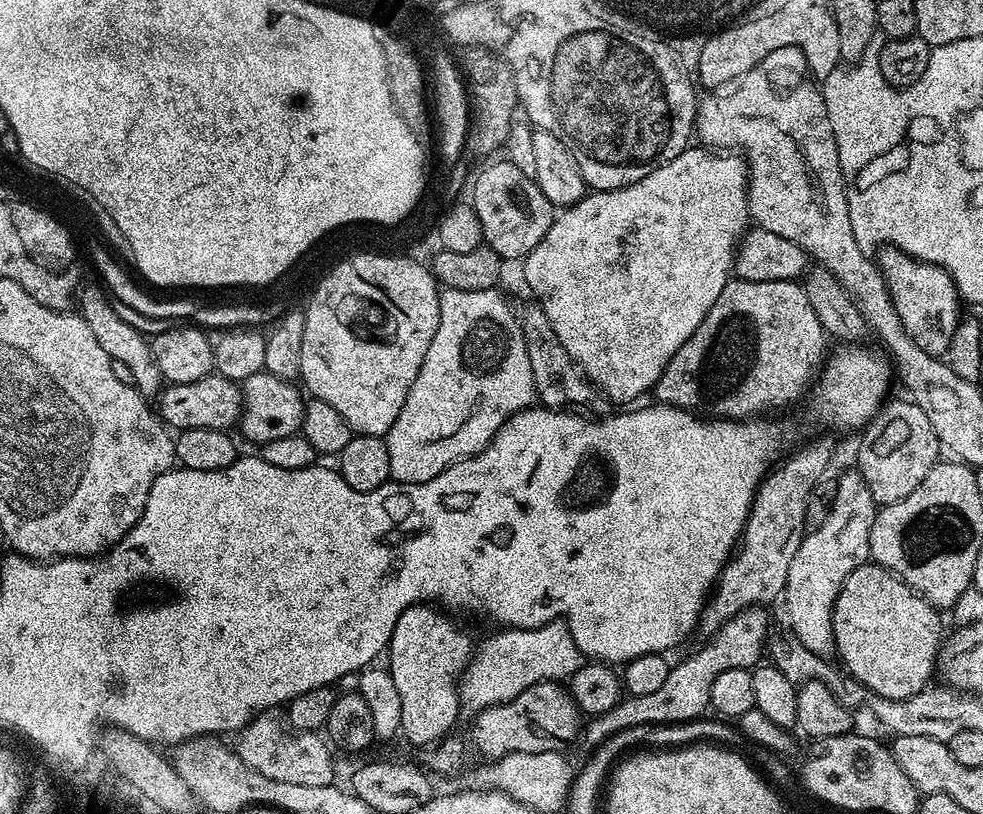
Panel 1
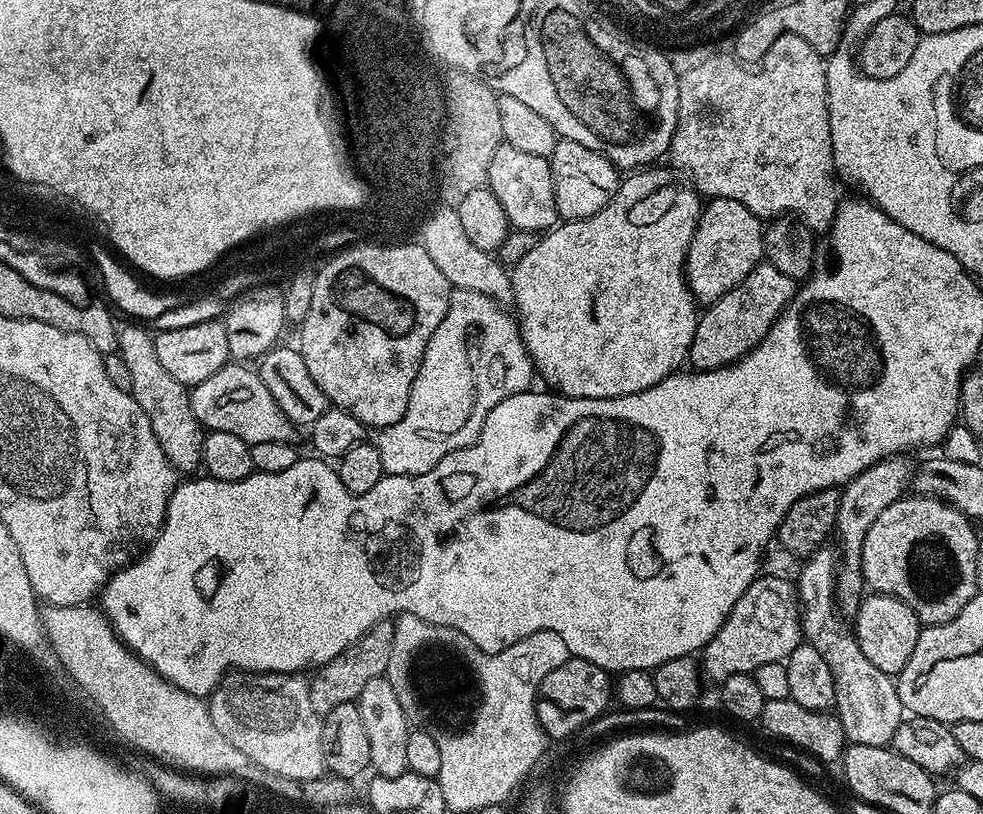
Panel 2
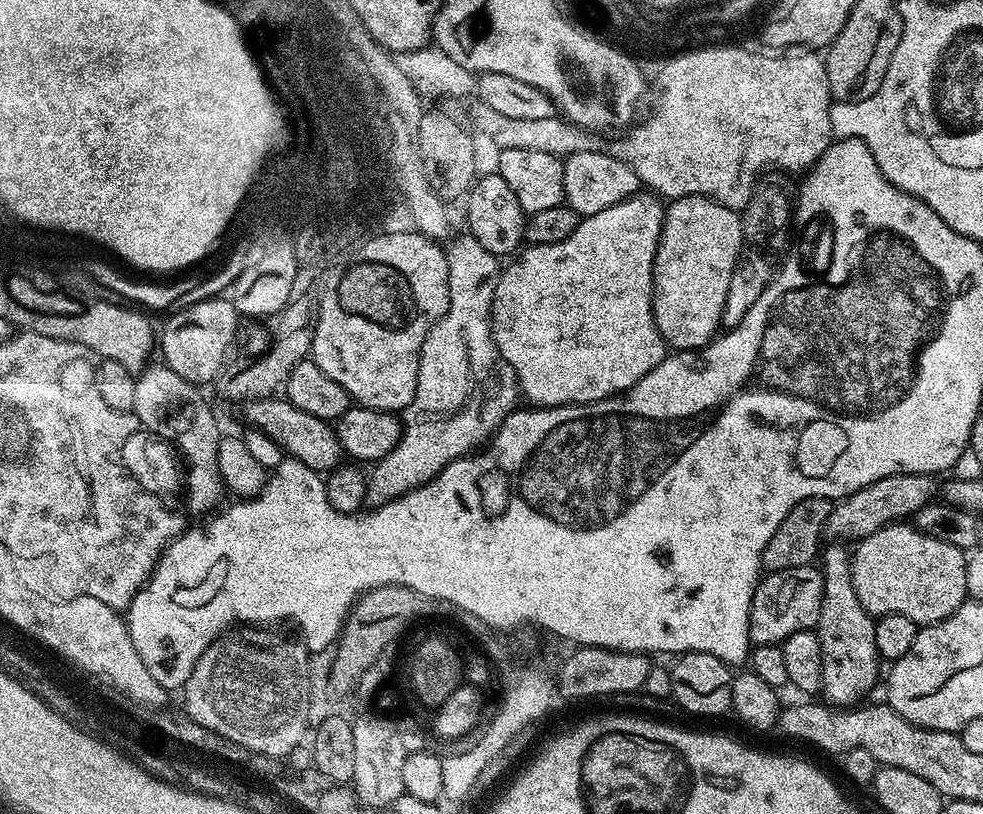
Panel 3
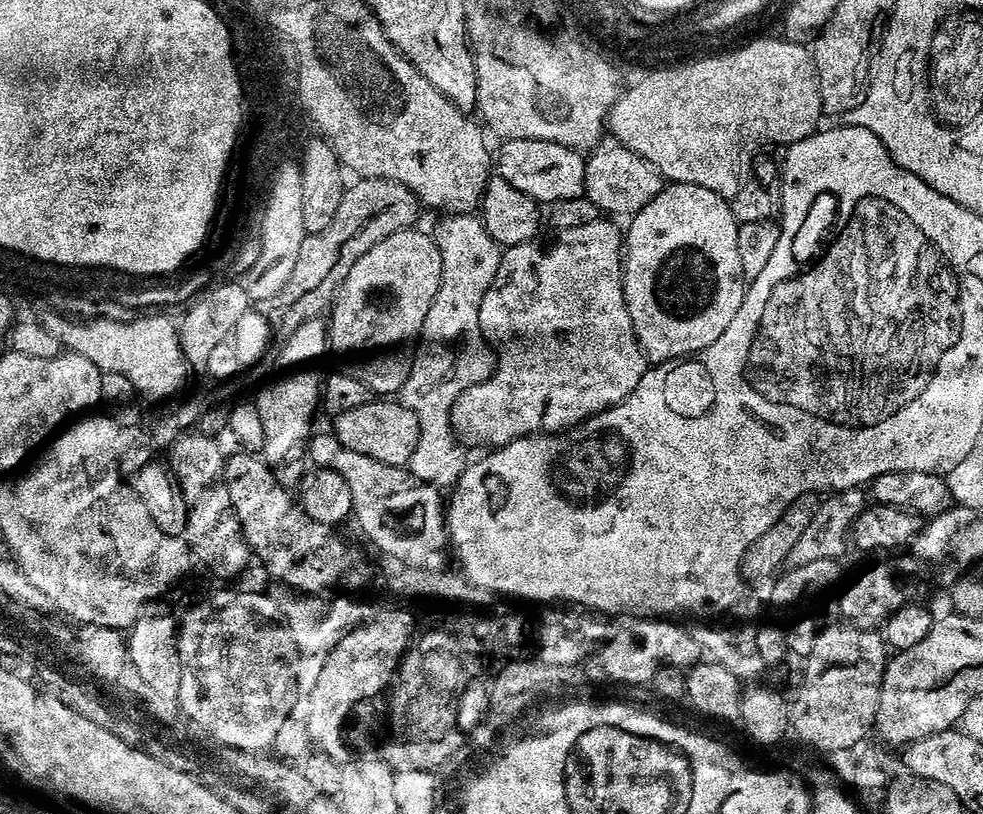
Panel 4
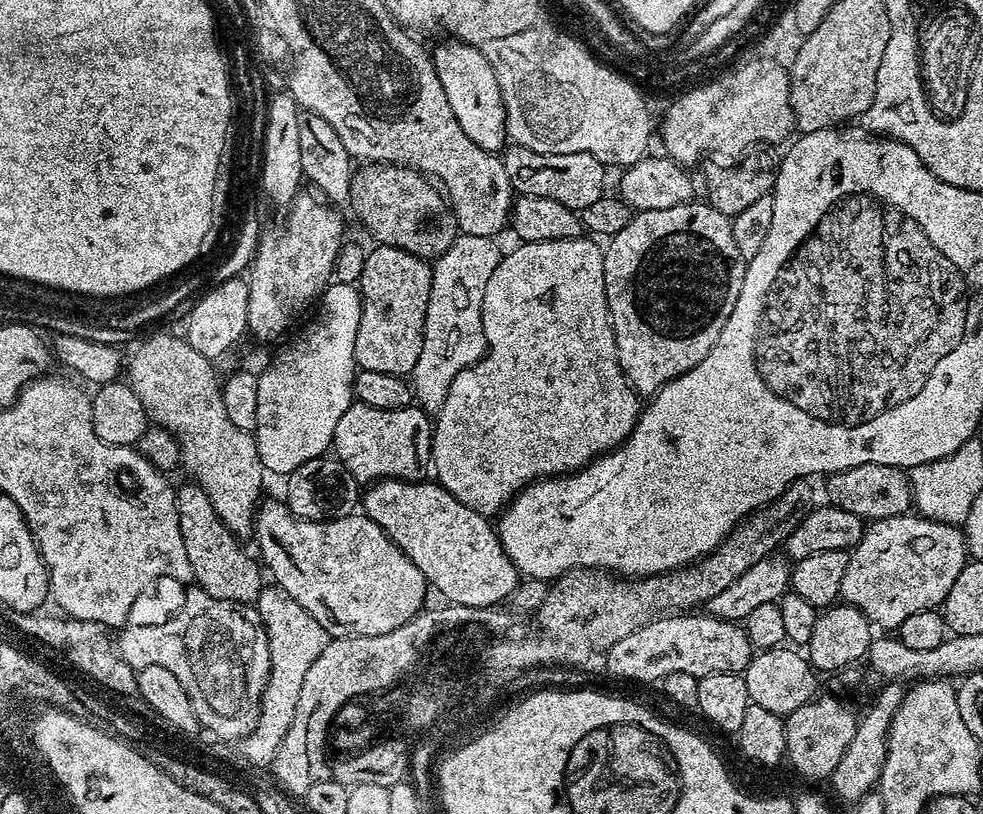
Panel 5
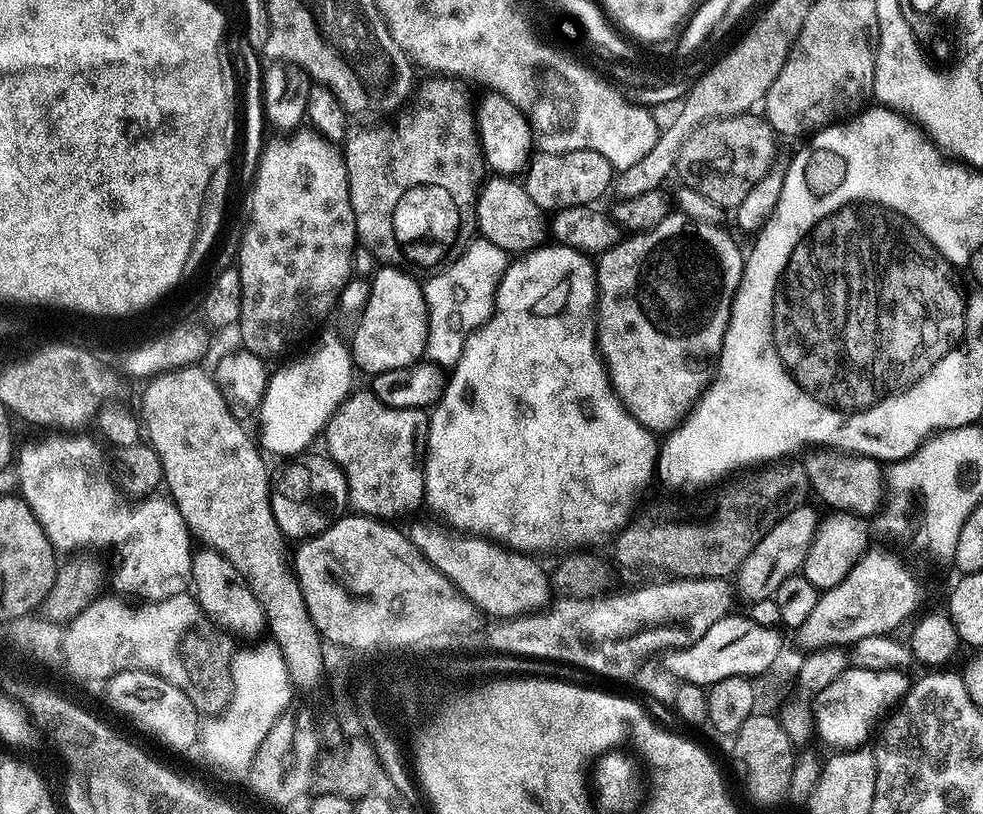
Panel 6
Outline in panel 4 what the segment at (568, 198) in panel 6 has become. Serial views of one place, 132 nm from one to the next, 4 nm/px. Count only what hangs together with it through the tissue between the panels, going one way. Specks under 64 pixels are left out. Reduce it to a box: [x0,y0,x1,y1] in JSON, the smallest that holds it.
[494,134,585,206]

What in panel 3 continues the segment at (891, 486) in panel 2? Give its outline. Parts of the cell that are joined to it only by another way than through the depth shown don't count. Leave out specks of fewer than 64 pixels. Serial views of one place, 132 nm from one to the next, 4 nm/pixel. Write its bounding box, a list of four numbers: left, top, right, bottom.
[814,542,882,708]

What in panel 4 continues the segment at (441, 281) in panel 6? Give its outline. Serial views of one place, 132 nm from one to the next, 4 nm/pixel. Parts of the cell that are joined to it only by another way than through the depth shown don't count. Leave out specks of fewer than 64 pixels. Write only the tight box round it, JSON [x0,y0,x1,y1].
[398,214,502,490]

